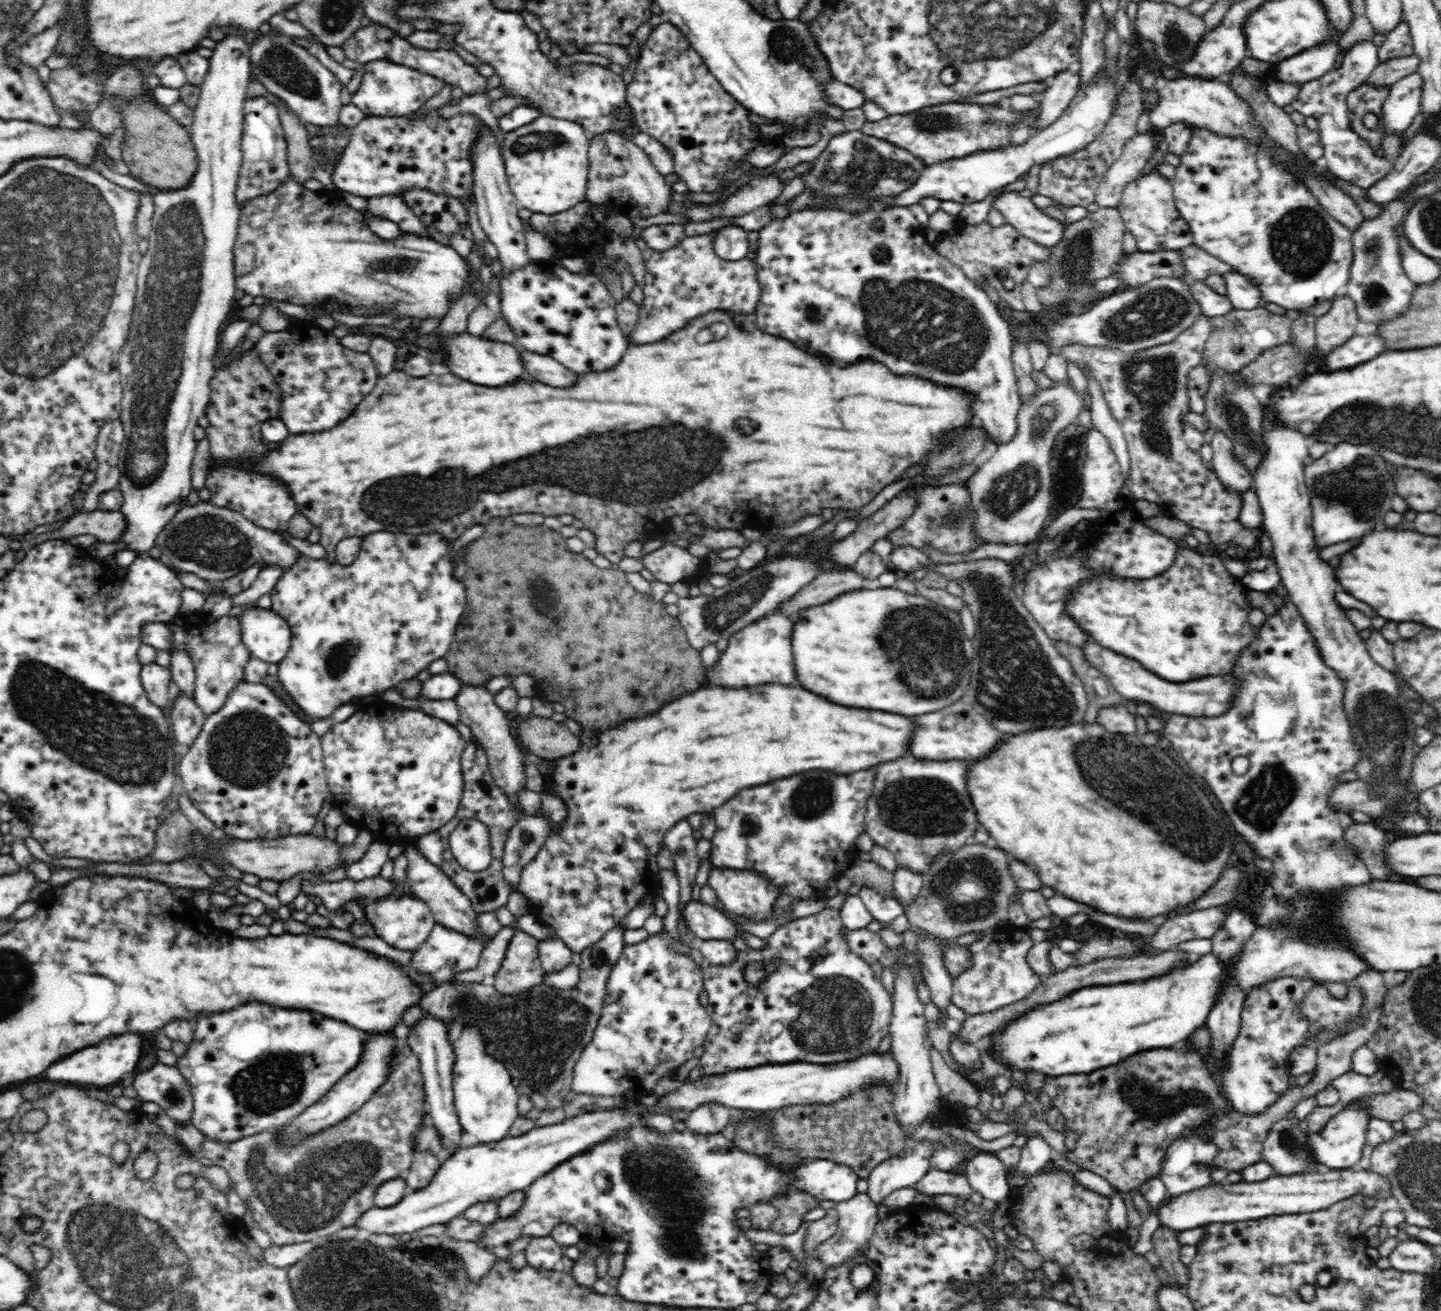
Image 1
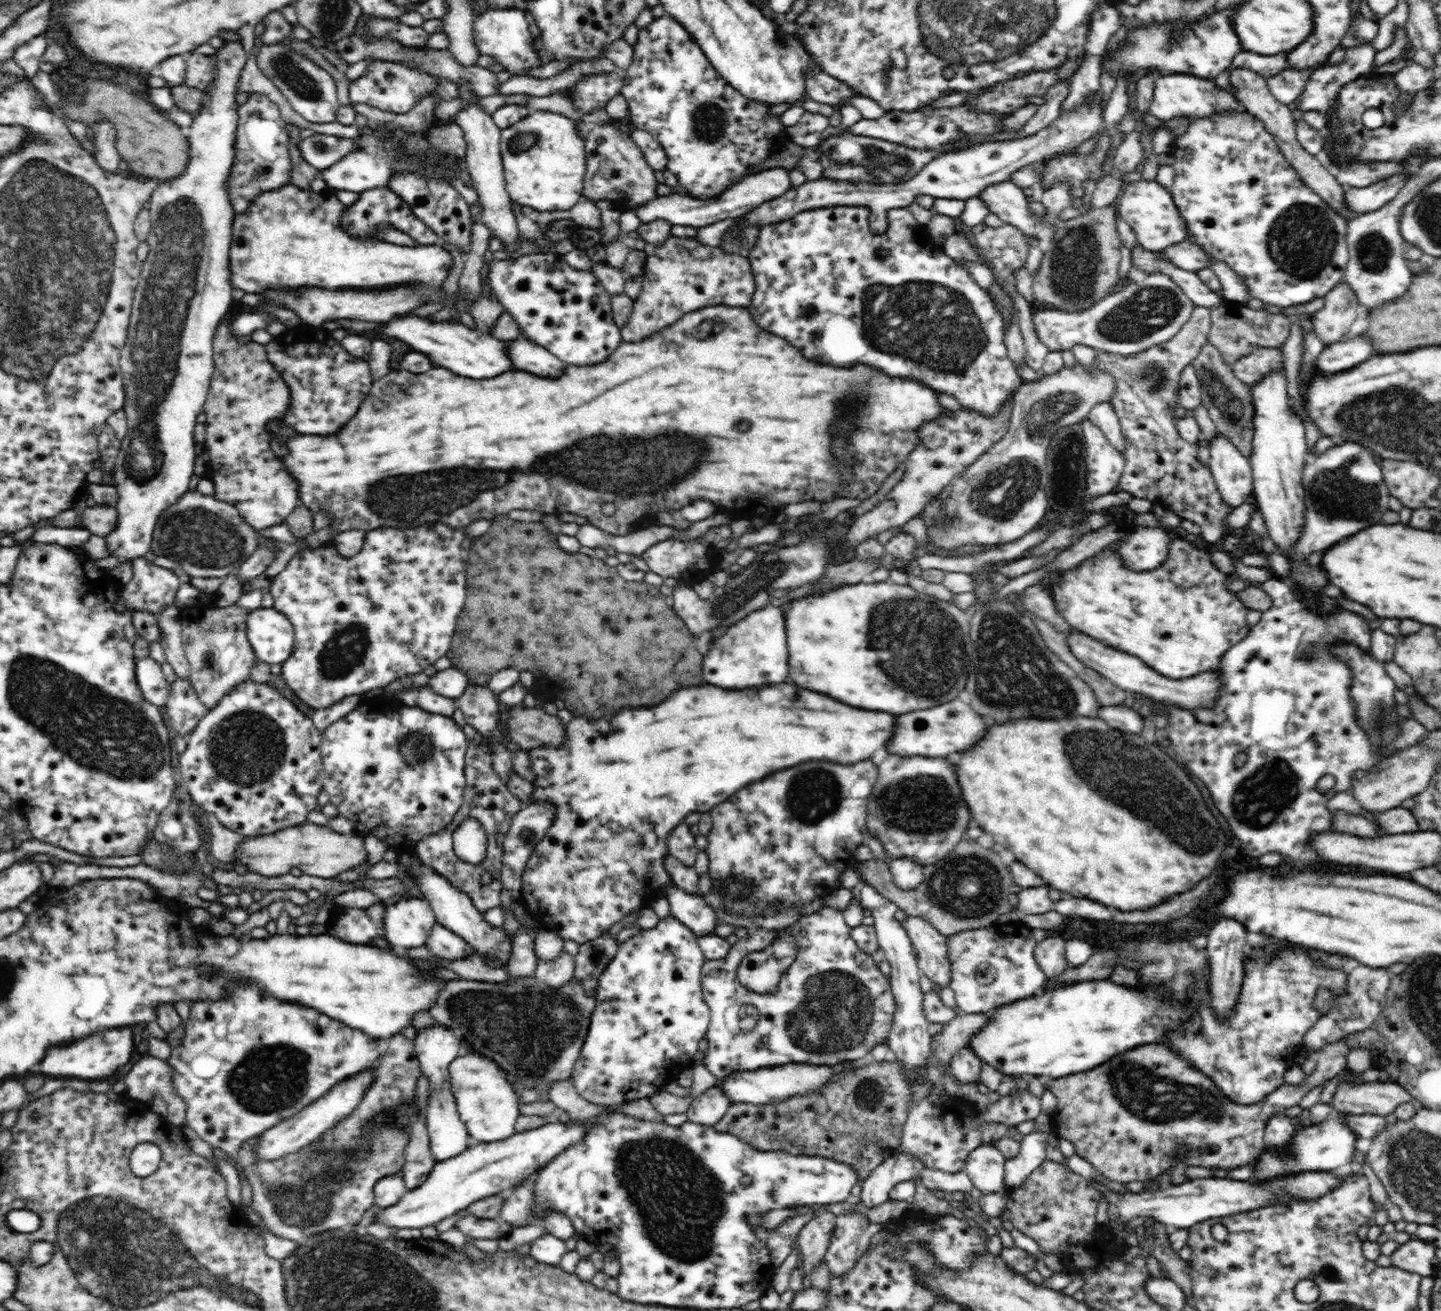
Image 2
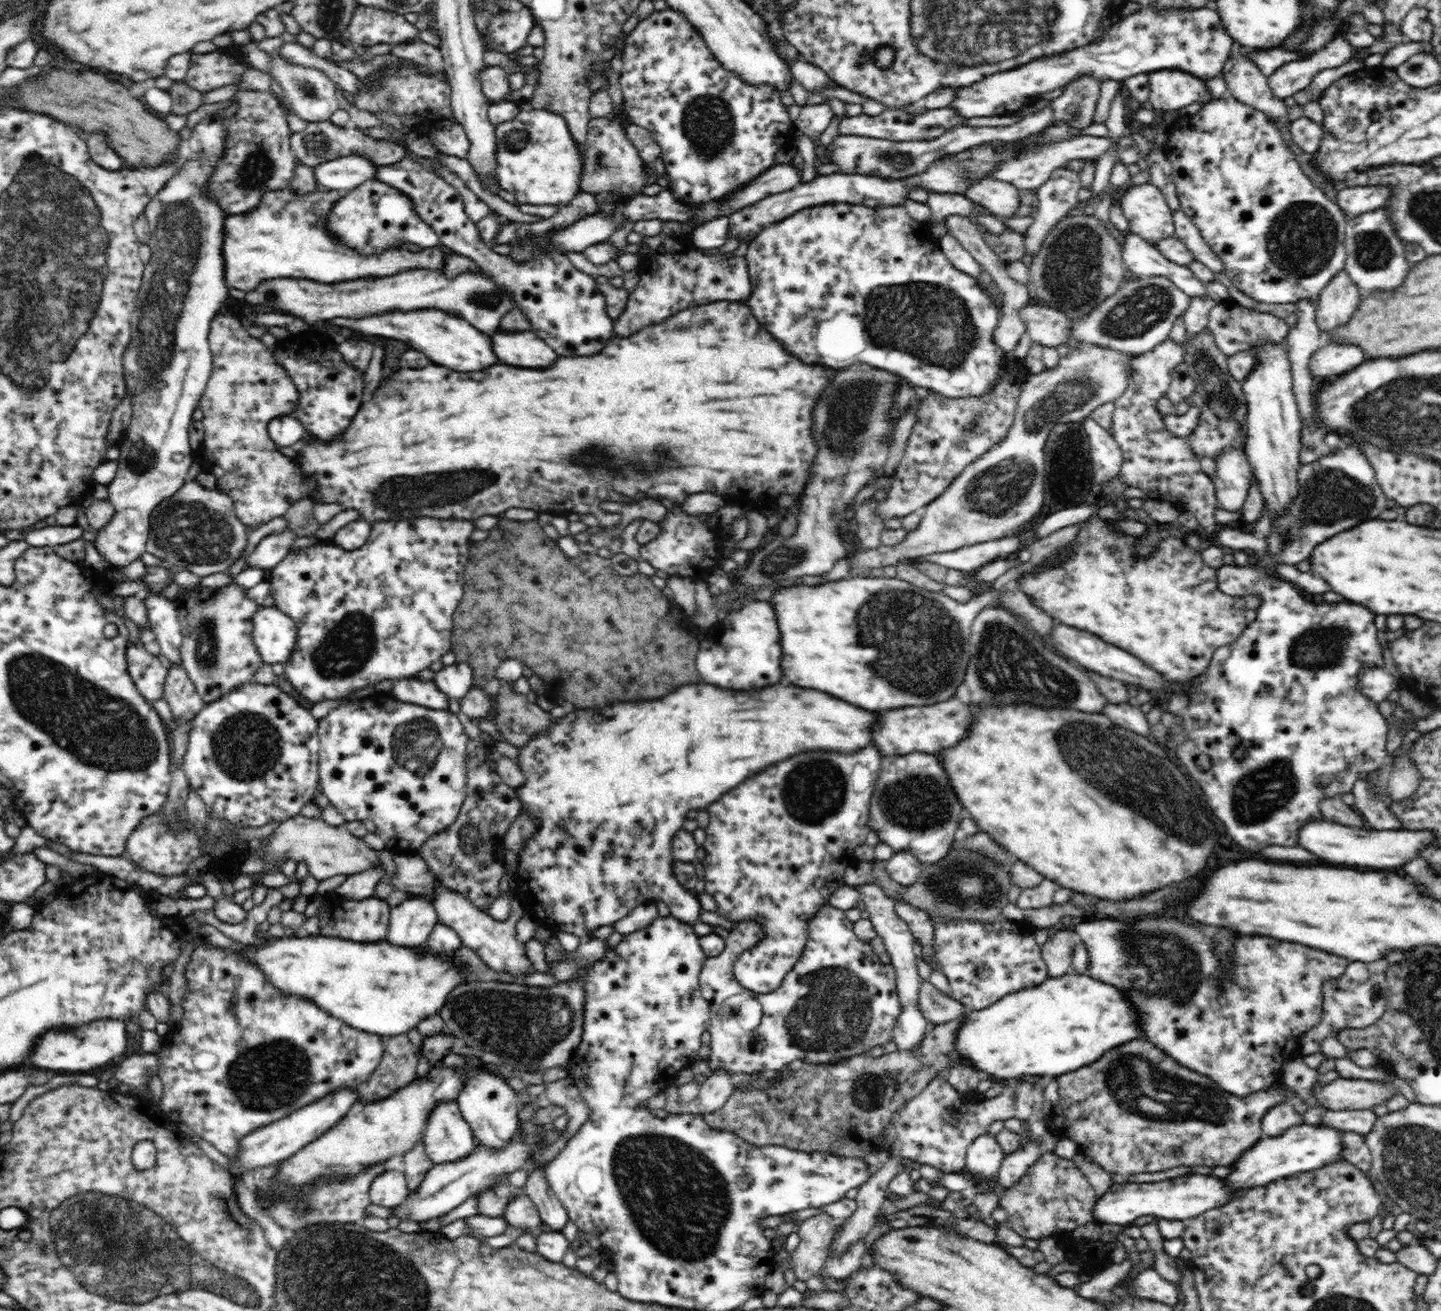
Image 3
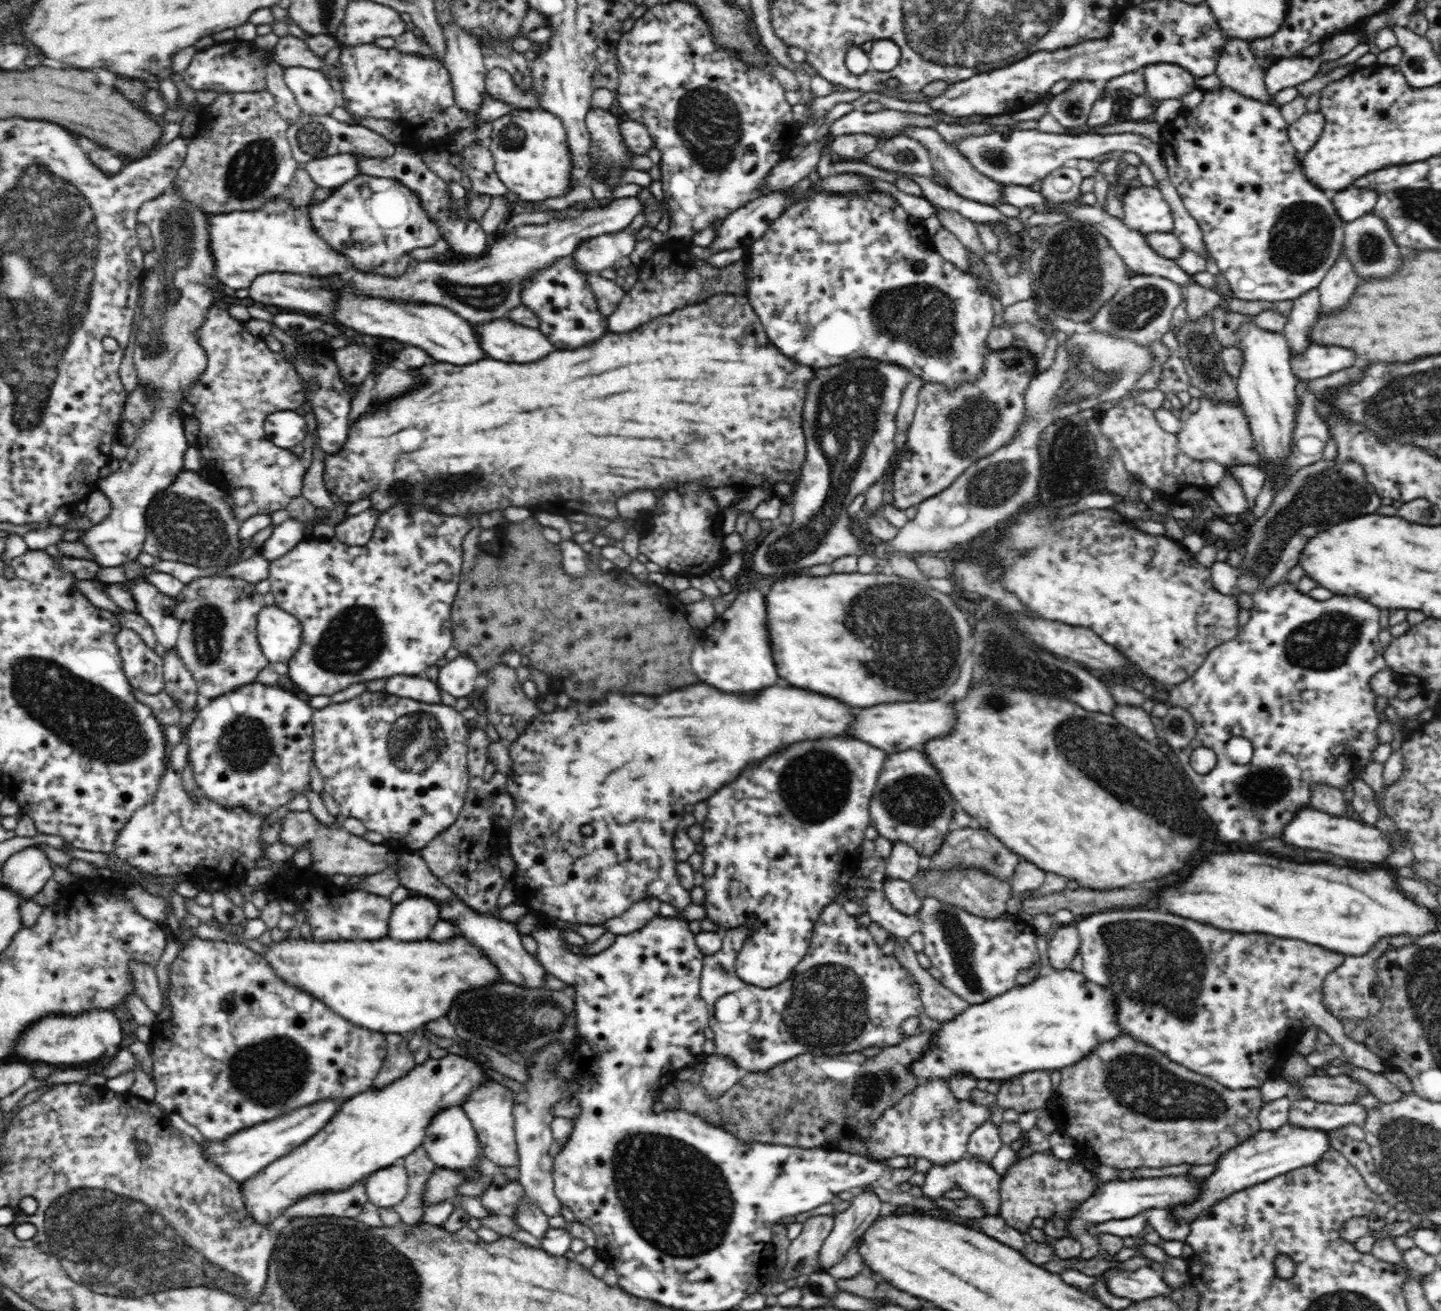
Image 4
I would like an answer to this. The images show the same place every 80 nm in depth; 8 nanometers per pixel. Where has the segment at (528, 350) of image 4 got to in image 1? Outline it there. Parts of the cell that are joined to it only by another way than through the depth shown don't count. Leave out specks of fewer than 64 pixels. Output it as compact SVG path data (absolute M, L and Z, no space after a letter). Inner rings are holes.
M520 347L520 355L522 355L524 370L526 370L529 378L534 378L542 384L556 386L556 388L558 386L570 388L578 380L578 375L573 370L562 366L560 362L549 356L542 356L537 352L528 352L523 347Z

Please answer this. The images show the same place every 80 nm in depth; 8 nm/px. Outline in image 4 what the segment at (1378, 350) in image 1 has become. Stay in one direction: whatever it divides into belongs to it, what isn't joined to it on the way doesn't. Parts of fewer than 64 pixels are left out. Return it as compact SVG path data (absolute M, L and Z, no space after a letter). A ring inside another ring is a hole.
M1310 344L1302 354L1291 354L1290 365L1297 379L1313 381L1356 365L1356 354L1342 346Z

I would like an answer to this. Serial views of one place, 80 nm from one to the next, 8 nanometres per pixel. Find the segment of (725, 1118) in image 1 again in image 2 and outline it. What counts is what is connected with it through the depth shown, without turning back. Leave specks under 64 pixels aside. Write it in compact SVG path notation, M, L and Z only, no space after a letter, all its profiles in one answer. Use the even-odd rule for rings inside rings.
M721 1080L692 1100L686 1110L687 1120L704 1126L714 1126L726 1114L731 1102L721 1089Z

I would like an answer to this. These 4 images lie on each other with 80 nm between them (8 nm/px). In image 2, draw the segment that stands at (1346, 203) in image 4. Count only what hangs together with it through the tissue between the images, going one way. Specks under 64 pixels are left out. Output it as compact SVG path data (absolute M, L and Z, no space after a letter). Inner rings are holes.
M1396 174L1366 187L1346 187L1345 202L1356 215L1379 210L1398 196L1408 180L1407 174Z

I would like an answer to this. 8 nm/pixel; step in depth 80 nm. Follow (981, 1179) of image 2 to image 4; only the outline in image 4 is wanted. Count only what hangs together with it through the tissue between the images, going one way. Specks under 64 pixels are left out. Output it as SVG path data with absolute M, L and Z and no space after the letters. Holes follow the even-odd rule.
M988 1118L988 1120L984 1120L984 1124L980 1124L976 1128L977 1130L970 1136L967 1154L980 1163L991 1165L994 1156L1004 1145L1000 1139L1000 1133L998 1133L999 1127Z

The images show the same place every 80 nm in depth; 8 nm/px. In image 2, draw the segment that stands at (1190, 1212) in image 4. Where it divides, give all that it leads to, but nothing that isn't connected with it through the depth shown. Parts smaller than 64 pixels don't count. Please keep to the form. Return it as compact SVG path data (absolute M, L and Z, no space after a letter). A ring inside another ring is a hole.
M1336 1112L1320 1124L1302 1128L1297 1132L1292 1144L1282 1153L1272 1153L1265 1148L1257 1162L1250 1165L1255 1168L1253 1181L1261 1183L1298 1173L1332 1171L1350 1163L1355 1158L1355 1151L1357 1150L1355 1145L1359 1137L1346 1123L1346 1116L1346 1113Z

